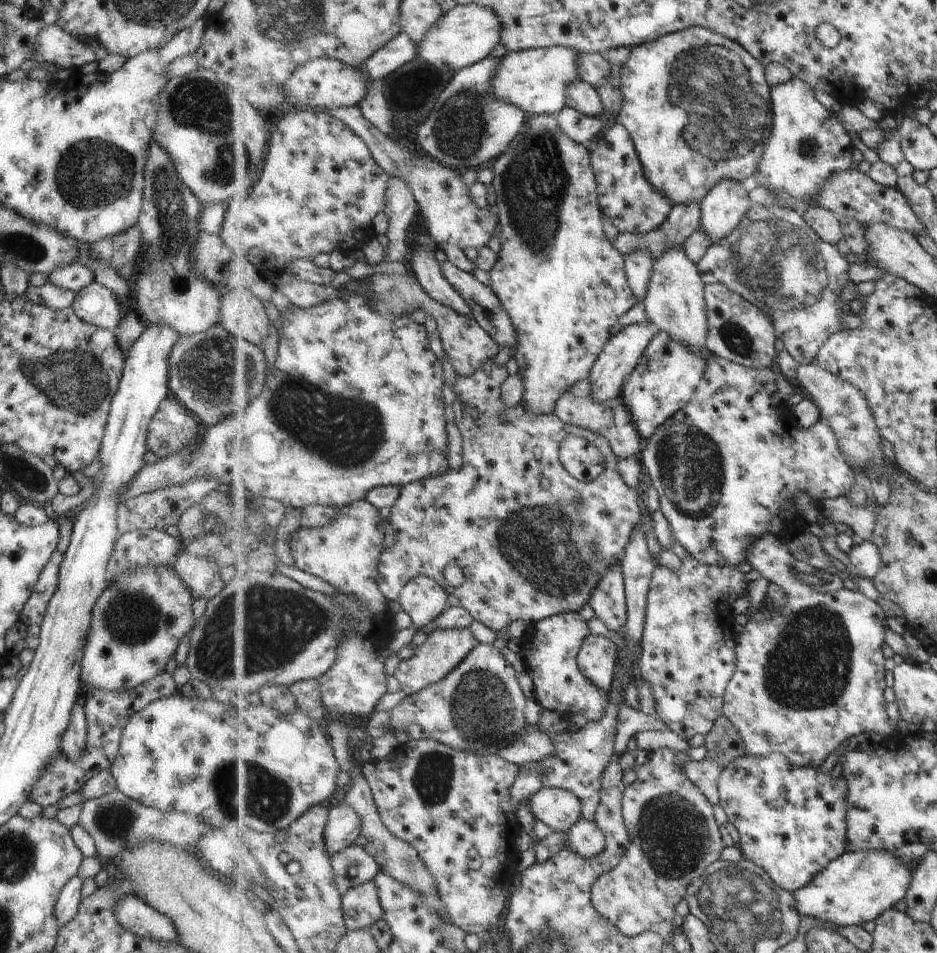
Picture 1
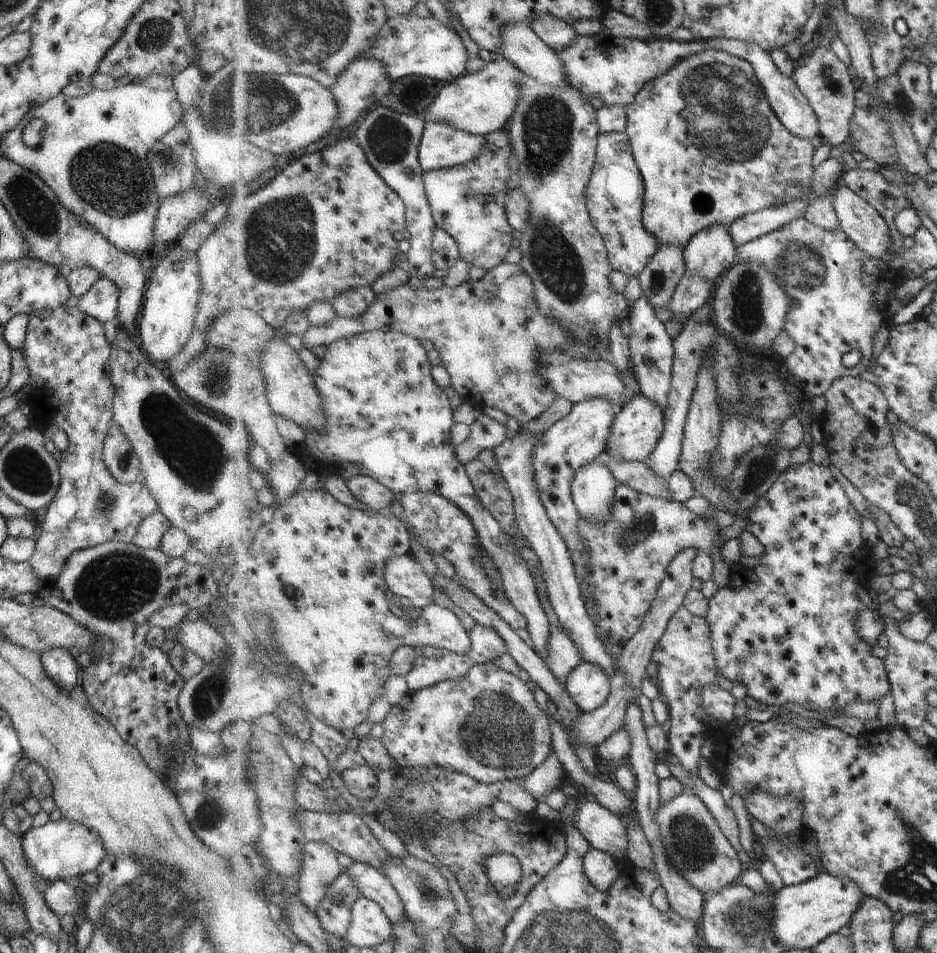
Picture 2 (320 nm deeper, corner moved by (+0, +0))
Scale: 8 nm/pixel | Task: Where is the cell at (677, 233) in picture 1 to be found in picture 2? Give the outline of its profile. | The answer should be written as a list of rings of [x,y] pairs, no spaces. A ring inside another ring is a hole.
[[[675,244],[660,245],[649,266],[639,274],[645,297],[655,309],[671,303],[681,278],[685,276],[685,249]]]

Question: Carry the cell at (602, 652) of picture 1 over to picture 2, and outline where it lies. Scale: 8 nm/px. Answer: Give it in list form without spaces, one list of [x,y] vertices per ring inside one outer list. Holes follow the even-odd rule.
[[[583,662],[569,676],[566,690],[582,712],[593,712],[608,702],[612,693],[611,677],[603,666]]]

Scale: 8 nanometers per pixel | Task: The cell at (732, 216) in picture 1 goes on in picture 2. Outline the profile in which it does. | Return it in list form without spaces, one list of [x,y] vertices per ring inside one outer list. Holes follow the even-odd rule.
[[[715,224],[699,230],[685,249],[686,274],[718,283],[737,263],[736,243],[727,226]]]

